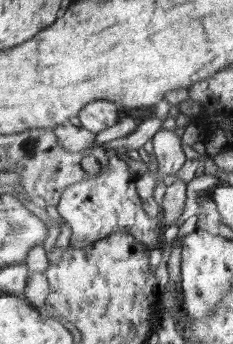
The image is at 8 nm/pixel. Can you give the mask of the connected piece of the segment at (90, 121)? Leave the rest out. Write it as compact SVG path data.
M100 99L93 101L79 112L82 126L92 132L102 132L110 126L116 126L120 116L118 116L118 107L115 102Z

